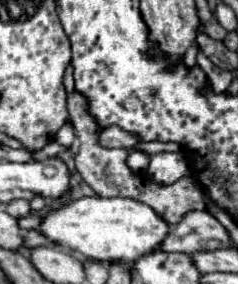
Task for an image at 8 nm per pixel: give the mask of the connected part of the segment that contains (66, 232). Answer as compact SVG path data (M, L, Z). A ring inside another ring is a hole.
M80 198L62 208L50 210L38 232L50 240L50 244L66 246L84 254L88 260L110 262L110 260L134 260L152 252L166 236L168 224L152 212L150 206L130 198Z

